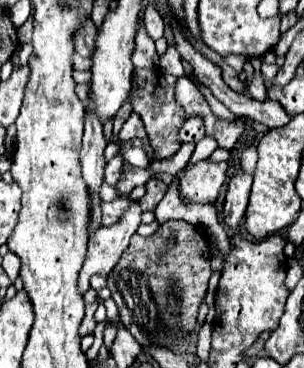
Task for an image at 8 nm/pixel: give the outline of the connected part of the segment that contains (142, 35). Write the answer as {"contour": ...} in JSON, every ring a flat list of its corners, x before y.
{"contour":[[141,26,135,36,135,52,133,52,133,64,137,68,157,68,159,56,155,50,155,42,149,40,145,28]]}

